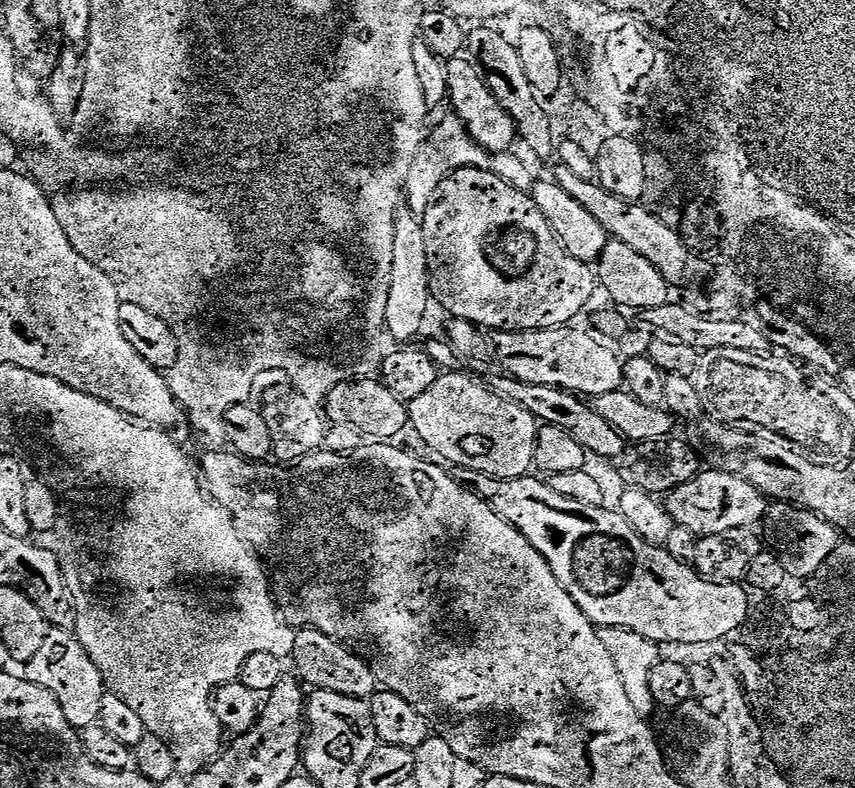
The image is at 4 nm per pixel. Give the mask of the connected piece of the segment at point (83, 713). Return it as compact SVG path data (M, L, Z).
M67 634L49 635L46 648L30 665L30 671L31 683L56 701L77 732L86 733L101 723L100 715L106 695L104 679L98 666L94 666L94 658L90 658L87 648L79 639Z

